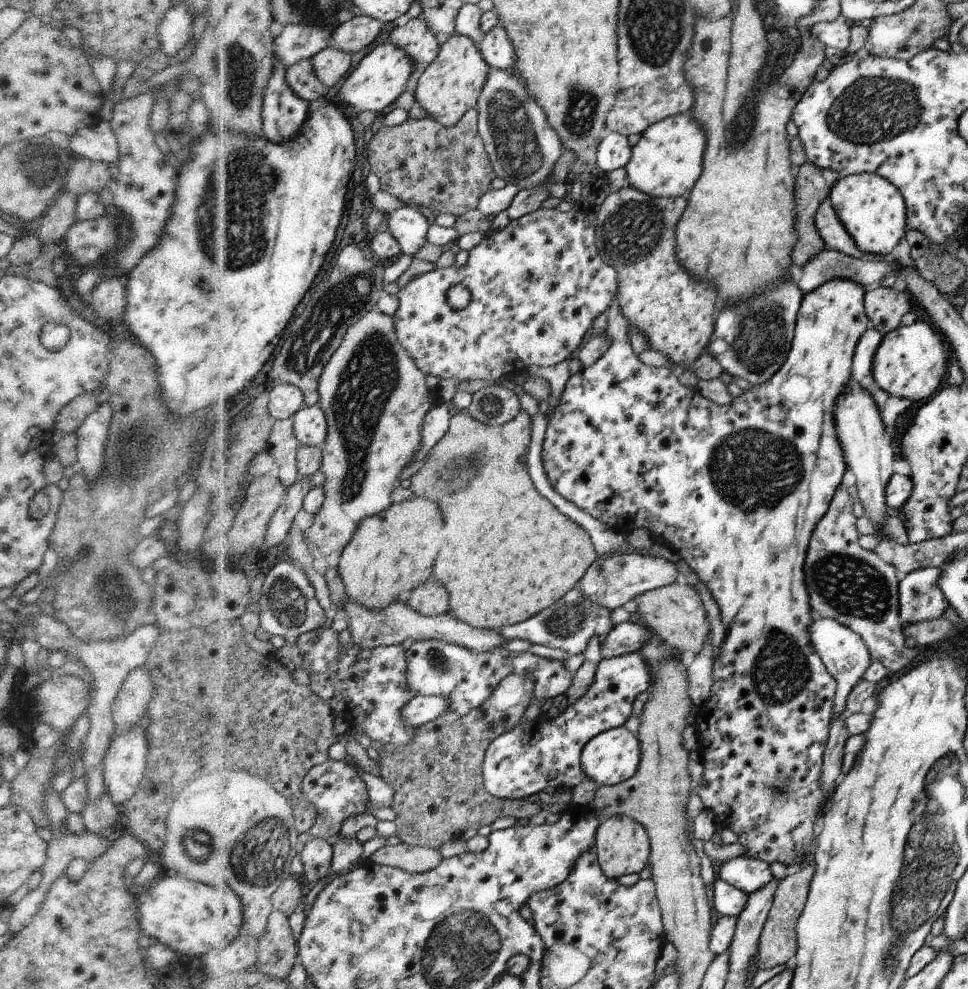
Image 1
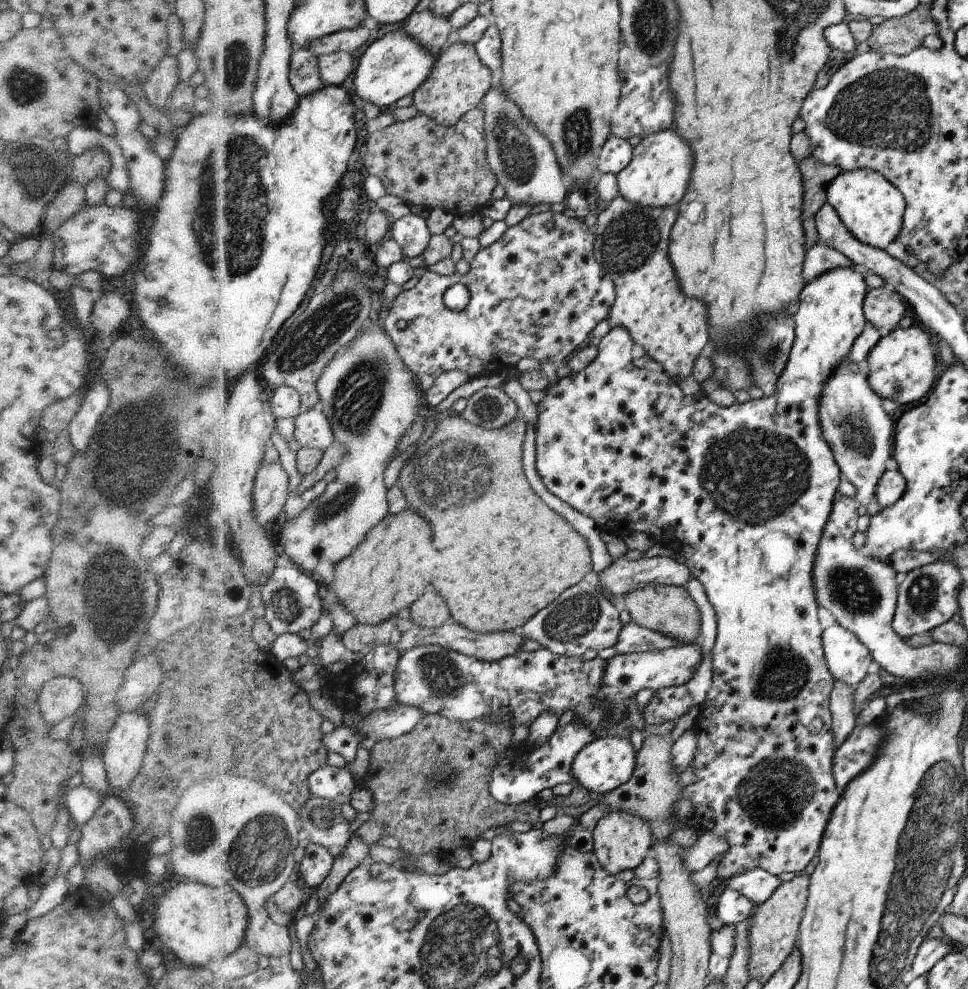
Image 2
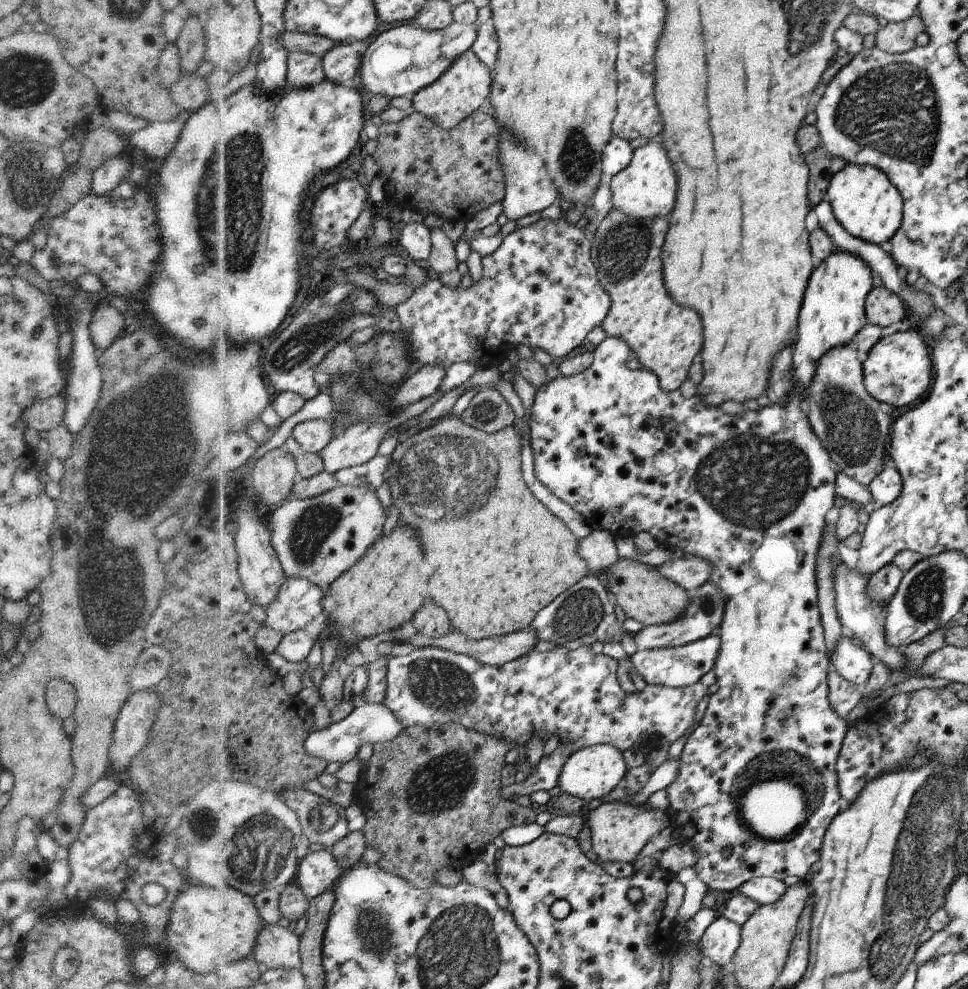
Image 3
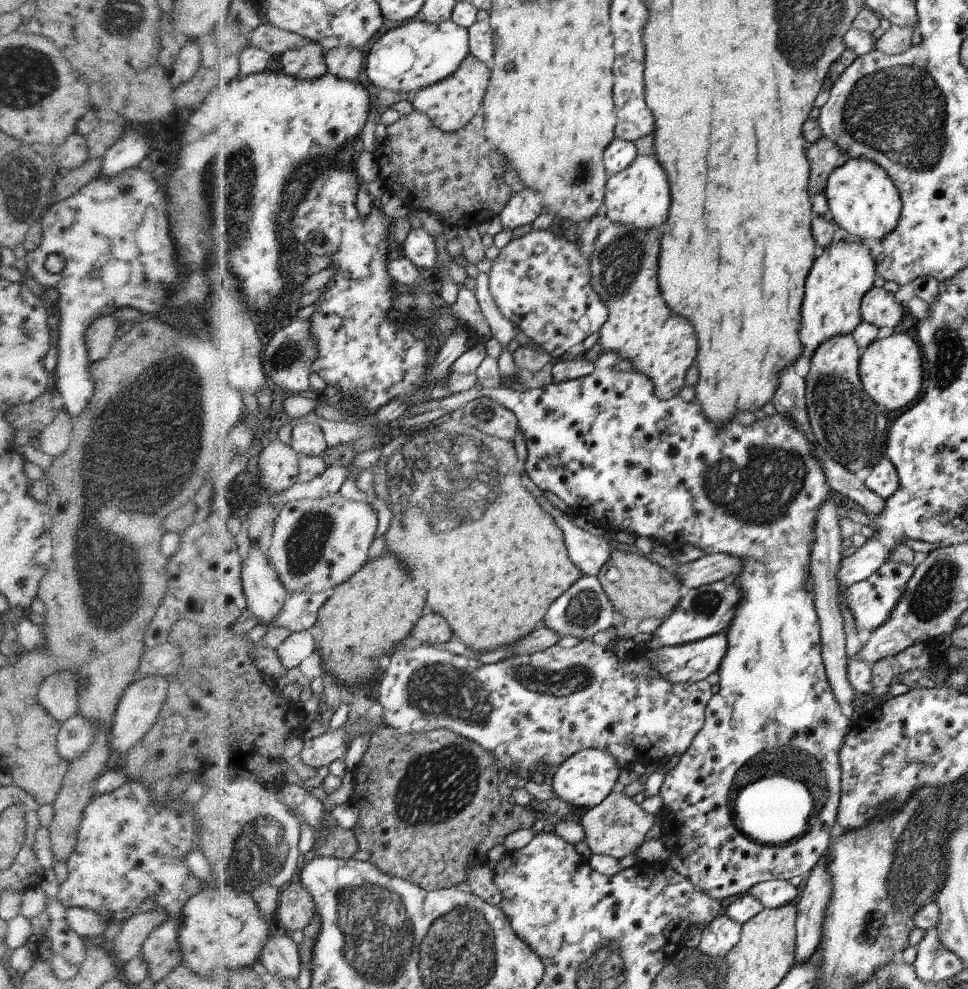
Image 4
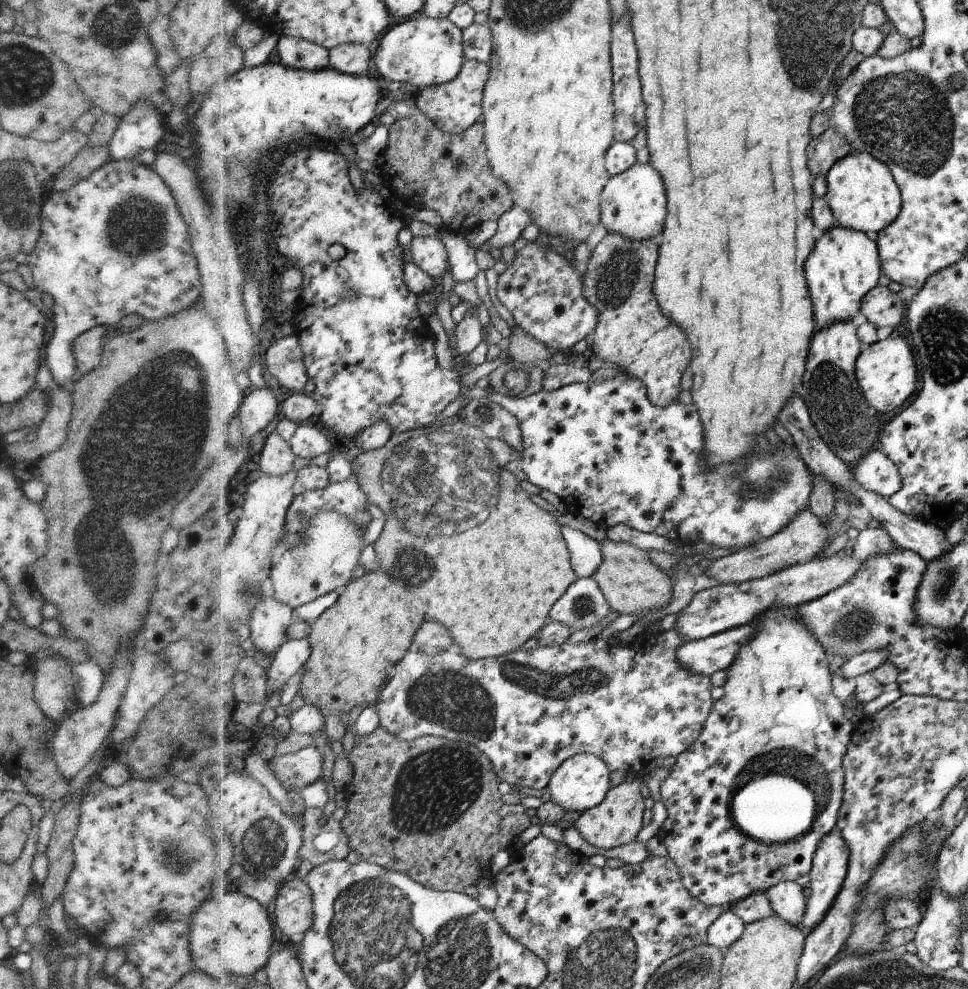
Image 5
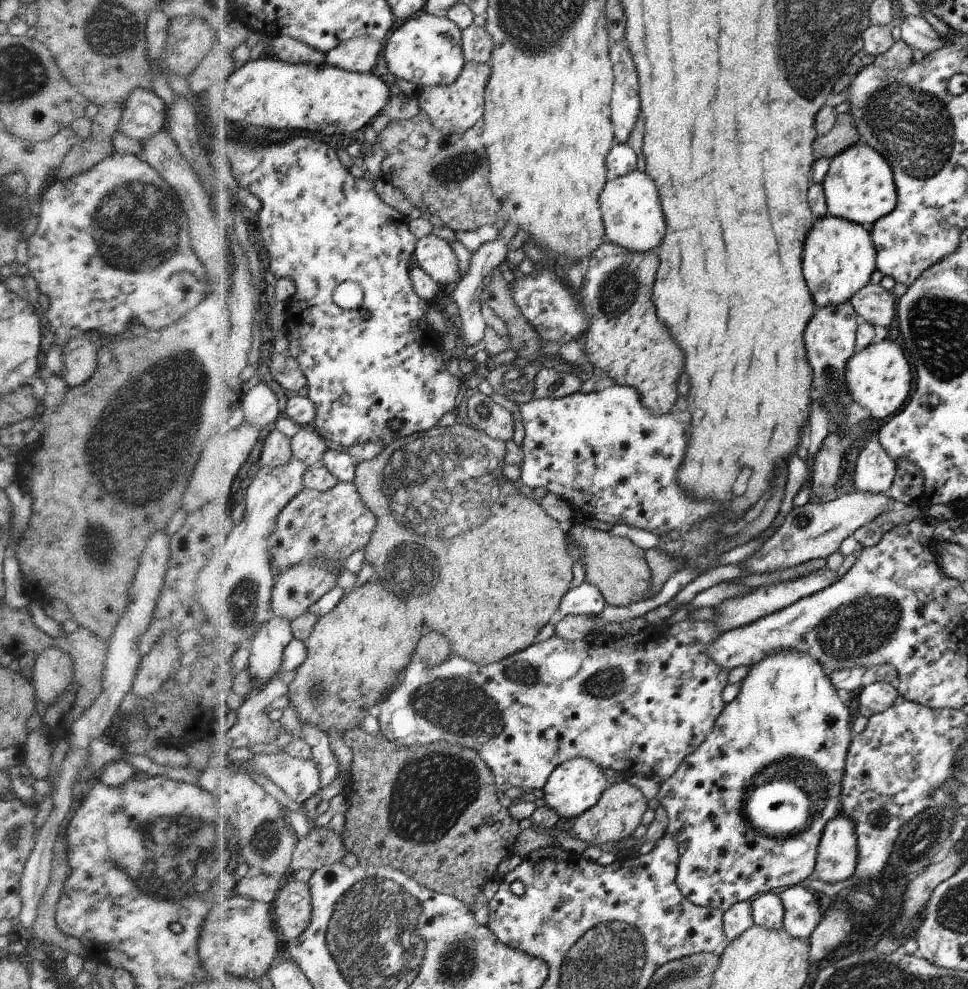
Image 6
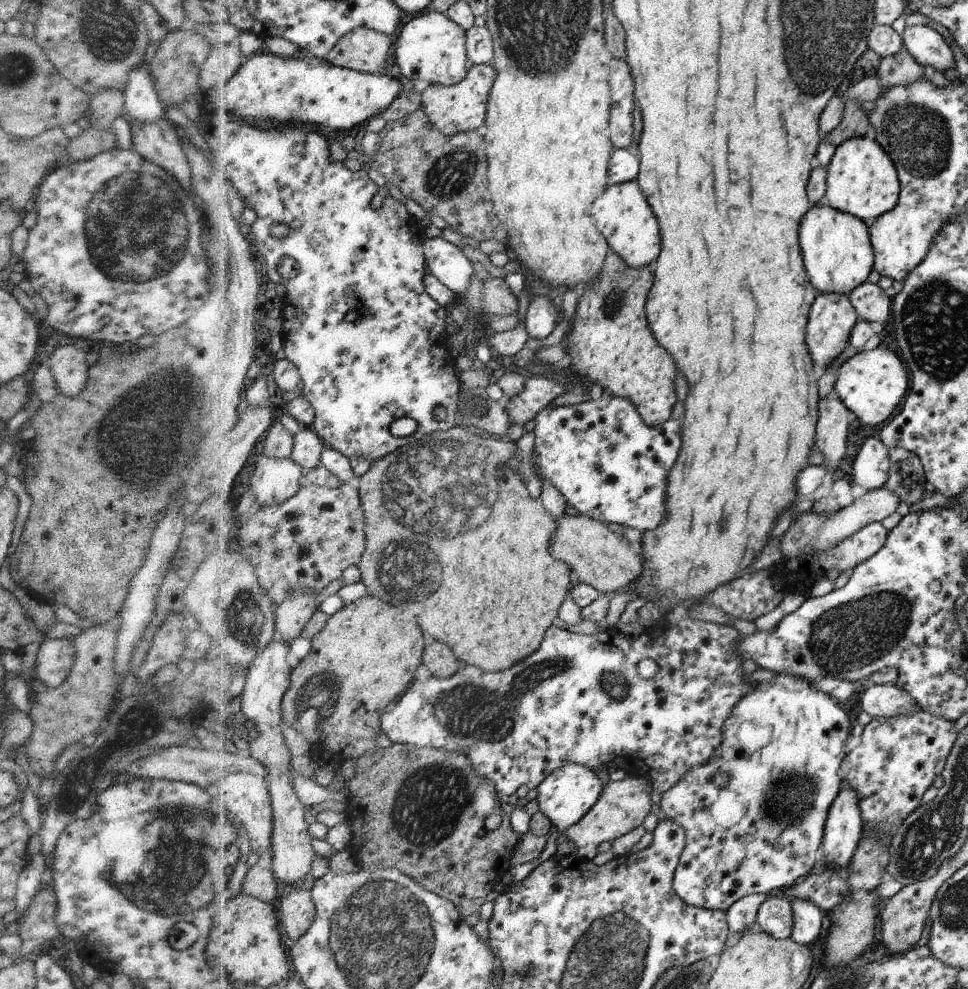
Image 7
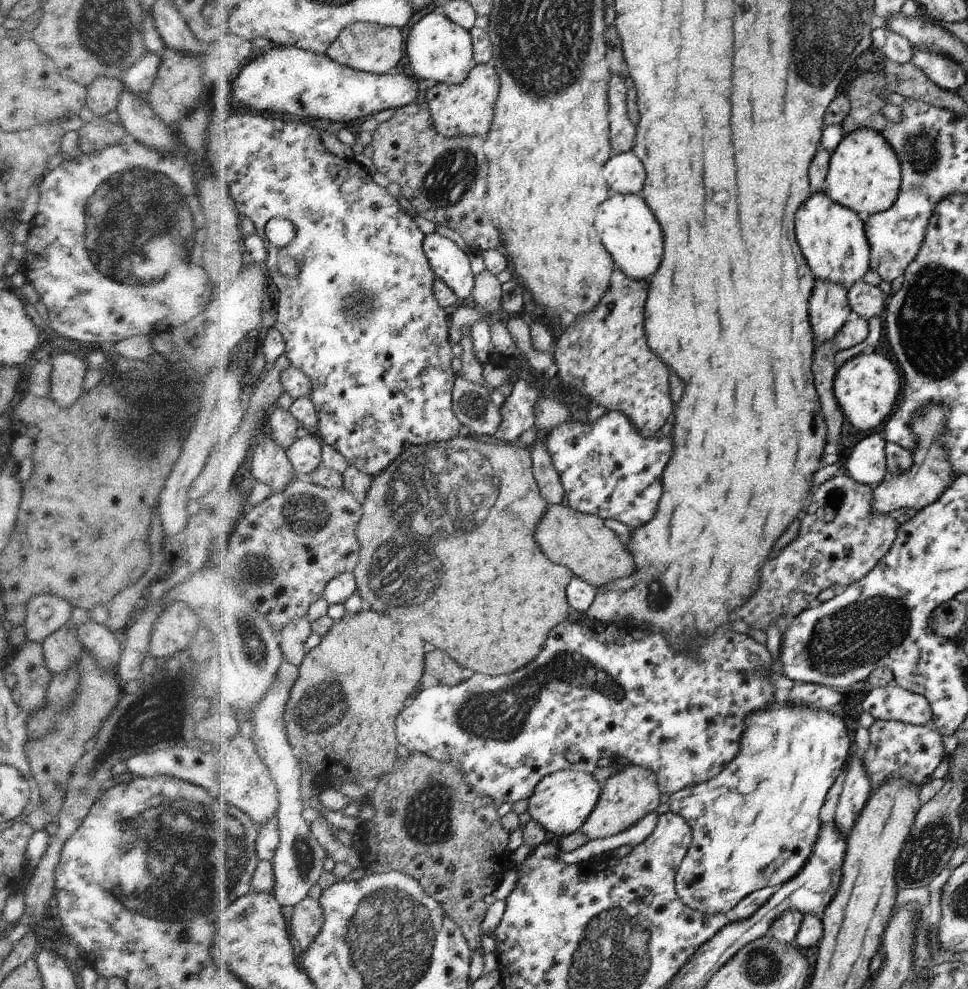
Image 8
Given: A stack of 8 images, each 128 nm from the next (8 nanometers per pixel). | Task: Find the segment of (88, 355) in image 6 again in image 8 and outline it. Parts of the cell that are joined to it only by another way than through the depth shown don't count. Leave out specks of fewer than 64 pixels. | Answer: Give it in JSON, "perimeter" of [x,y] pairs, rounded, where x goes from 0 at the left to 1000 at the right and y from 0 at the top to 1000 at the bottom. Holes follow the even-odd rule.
{"perimeter":[[[64,356],[53,363],[55,372],[52,377],[52,398],[60,413],[68,415],[83,402],[86,397],[85,386],[91,372],[90,365],[79,362],[76,358]]]}

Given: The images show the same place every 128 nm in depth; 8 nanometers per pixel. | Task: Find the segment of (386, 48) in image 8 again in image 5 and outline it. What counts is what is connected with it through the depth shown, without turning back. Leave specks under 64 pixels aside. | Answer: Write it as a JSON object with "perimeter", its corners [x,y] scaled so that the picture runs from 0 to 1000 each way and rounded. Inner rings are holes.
{"perimeter":[[[356,43],[342,51],[342,68],[353,74],[367,77],[379,75],[384,63],[384,53],[380,46]]]}

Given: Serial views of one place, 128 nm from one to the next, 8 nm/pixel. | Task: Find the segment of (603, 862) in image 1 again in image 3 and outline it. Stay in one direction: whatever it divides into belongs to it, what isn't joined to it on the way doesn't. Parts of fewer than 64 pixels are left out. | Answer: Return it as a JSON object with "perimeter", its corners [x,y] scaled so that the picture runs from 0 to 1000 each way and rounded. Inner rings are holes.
{"perimeter":[[[626,808],[611,816],[605,835],[610,837],[612,850],[611,866],[622,872],[647,872],[654,874],[661,859],[671,851],[676,843],[681,843],[691,835],[688,820],[663,817],[651,809],[628,811]]]}

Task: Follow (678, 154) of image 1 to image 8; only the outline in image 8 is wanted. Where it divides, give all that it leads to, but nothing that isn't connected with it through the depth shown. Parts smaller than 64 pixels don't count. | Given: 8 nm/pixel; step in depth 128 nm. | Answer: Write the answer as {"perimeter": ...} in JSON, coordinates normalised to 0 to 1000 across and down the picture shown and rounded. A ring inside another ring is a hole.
{"perimeter":[[[634,195],[618,208],[614,229],[622,249],[627,250],[635,265],[635,273],[642,273],[653,283],[665,283],[680,273],[684,265],[684,233],[663,198]]]}

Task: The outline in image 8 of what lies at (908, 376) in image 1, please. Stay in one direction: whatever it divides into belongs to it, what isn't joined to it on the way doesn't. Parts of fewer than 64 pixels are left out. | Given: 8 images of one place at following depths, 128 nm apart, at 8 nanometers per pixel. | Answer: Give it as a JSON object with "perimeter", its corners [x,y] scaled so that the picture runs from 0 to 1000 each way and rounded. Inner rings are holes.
{"perimeter":[[[902,355],[900,358],[887,358],[876,363],[864,377],[861,385],[862,402],[866,411],[870,413],[875,426],[884,435],[897,437],[907,433],[911,427],[919,422],[930,394],[932,392],[932,380],[924,366],[915,362],[909,355]]]}

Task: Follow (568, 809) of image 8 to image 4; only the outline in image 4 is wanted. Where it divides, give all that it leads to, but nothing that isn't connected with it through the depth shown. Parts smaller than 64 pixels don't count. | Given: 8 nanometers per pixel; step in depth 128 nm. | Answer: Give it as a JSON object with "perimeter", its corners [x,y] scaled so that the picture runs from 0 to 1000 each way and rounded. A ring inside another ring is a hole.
{"perimeter":[[[601,757],[577,775],[576,780],[568,786],[568,791],[579,809],[592,813],[594,817],[608,818],[618,815],[632,801],[642,779],[639,769],[629,759]]]}

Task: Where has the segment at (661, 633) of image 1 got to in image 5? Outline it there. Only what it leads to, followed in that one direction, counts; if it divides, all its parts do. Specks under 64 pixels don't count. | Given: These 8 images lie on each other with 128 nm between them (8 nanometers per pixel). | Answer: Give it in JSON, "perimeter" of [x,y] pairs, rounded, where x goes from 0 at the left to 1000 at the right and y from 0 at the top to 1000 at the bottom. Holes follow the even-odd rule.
{"perimeter":[[[618,547],[623,563],[620,573],[611,583],[620,595],[627,611],[633,619],[640,622],[678,619],[694,607],[694,586],[692,582],[675,570],[667,557],[660,556],[648,549]]]}

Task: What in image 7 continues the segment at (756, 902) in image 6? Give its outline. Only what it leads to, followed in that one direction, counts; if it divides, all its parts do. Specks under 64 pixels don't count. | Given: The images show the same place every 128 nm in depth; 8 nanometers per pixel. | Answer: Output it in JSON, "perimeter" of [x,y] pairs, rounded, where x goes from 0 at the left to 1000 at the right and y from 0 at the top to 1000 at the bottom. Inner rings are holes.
{"perimeter":[[[801,903],[783,919],[780,939],[795,943],[800,948],[812,950],[818,946],[819,934],[817,912]]]}

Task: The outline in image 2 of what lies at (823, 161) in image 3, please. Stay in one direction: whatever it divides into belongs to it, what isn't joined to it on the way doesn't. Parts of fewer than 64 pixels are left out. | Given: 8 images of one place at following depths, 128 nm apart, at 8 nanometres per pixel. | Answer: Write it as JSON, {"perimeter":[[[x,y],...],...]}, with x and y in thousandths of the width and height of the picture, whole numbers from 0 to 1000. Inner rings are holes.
{"perimeter":[[[837,157],[827,162],[829,176],[834,196],[831,204],[831,230],[834,231],[835,251],[847,243],[842,219],[846,212],[854,206],[854,191],[871,173],[866,168],[847,164],[847,160]]]}

